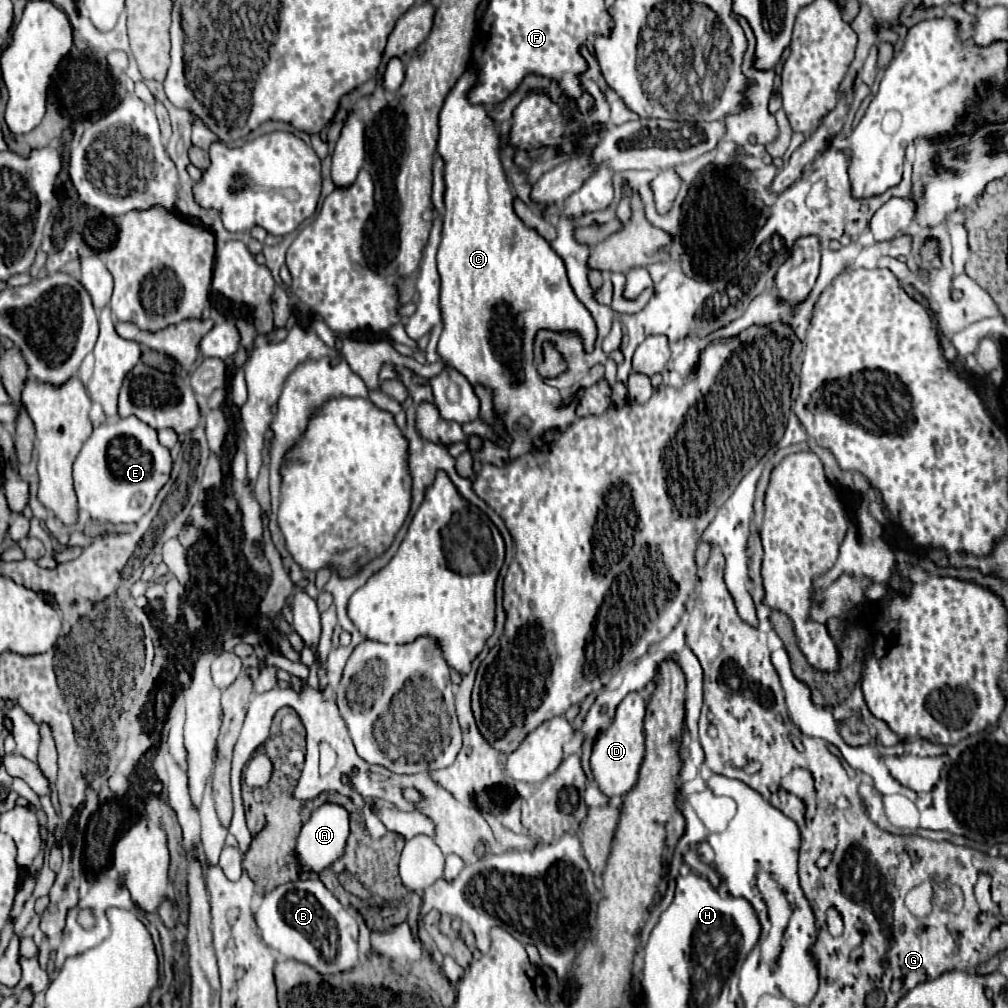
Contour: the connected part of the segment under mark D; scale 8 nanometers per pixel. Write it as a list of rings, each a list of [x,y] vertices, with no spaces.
[[[638,692],[628,694],[620,702],[610,728],[602,732],[594,744],[590,764],[592,764],[594,780],[600,792],[606,796],[624,796],[638,782],[638,770],[644,758],[644,712],[646,712],[644,698]]]

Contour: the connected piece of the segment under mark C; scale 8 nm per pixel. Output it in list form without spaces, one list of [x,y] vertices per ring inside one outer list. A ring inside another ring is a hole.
[[[468,68],[464,72],[464,76],[458,80],[458,84],[450,90],[442,110],[440,110],[440,138],[438,138],[438,152],[440,156],[446,160],[446,196],[444,196],[444,202],[446,202],[446,214],[444,214],[444,224],[442,224],[442,240],[440,240],[440,246],[438,246],[438,272],[442,276],[442,294],[440,294],[440,308],[442,308],[442,324],[444,324],[444,330],[442,330],[442,336],[438,340],[438,354],[440,354],[440,364],[442,366],[450,366],[450,368],[456,368],[458,372],[462,372],[470,384],[482,384],[486,388],[492,390],[492,402],[494,402],[494,414],[502,420],[508,436],[512,438],[510,442],[510,458],[518,458],[522,454],[528,454],[532,452],[534,448],[542,446],[544,444],[544,432],[548,430],[554,430],[556,434],[560,434],[562,430],[566,430],[578,416],[576,416],[576,404],[578,400],[582,398],[584,394],[584,388],[580,388],[576,392],[576,396],[572,398],[570,404],[564,404],[564,398],[560,394],[558,388],[546,384],[538,370],[536,370],[536,364],[534,364],[534,340],[536,340],[536,332],[538,330],[552,330],[552,332],[574,332],[580,336],[582,340],[582,346],[584,346],[584,352],[592,352],[594,350],[594,342],[596,342],[596,322],[592,318],[592,314],[584,308],[584,304],[576,298],[570,282],[568,282],[568,276],[566,276],[566,266],[564,266],[564,260],[552,250],[552,246],[530,226],[526,226],[514,212],[512,208],[512,192],[510,192],[510,184],[506,180],[506,174],[504,174],[504,168],[500,164],[500,138],[498,138],[498,130],[496,130],[496,124],[488,118],[484,106],[474,106],[474,104],[468,104],[466,100],[466,92],[468,88],[472,88],[472,84],[476,82],[476,72],[472,72],[472,68]]]

